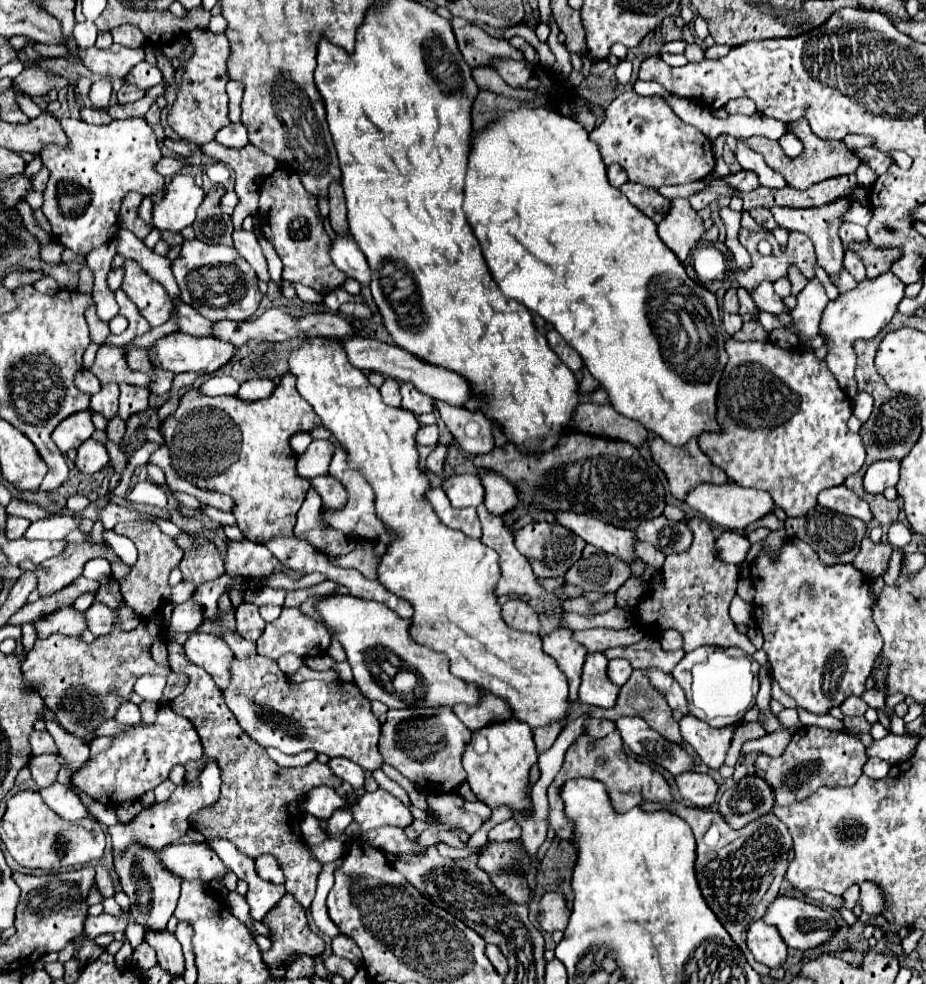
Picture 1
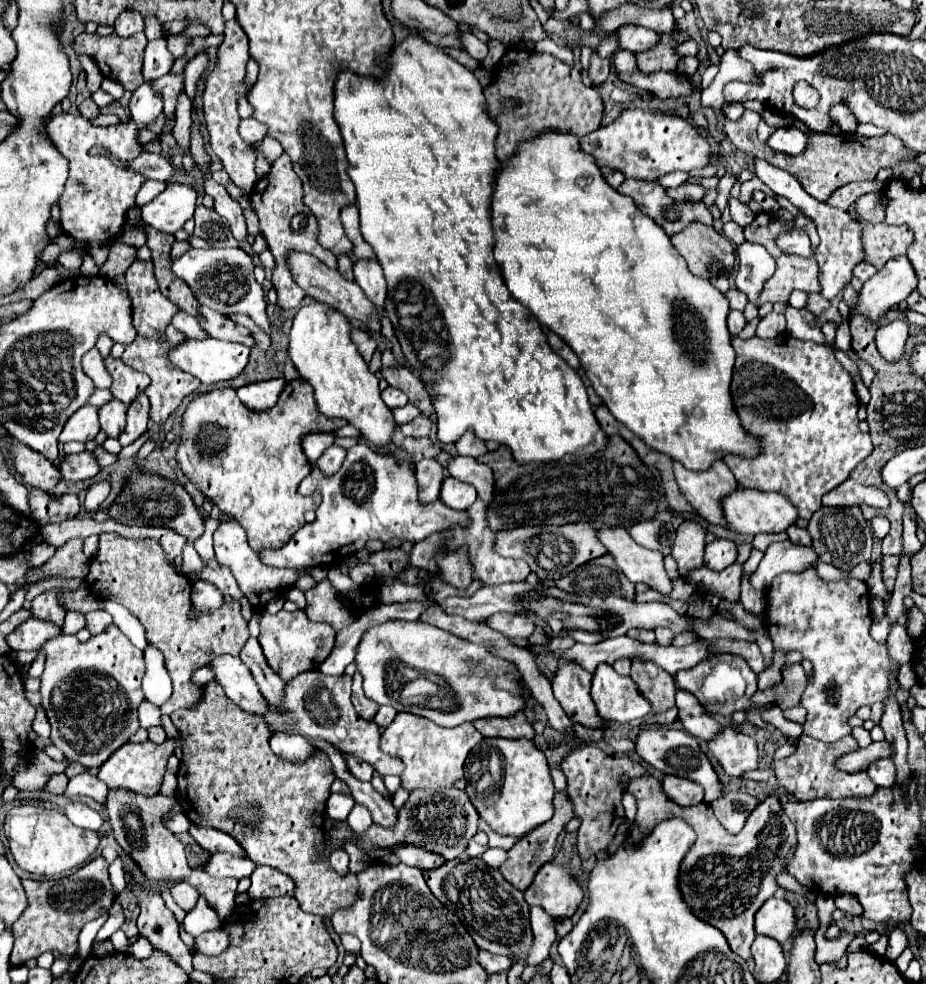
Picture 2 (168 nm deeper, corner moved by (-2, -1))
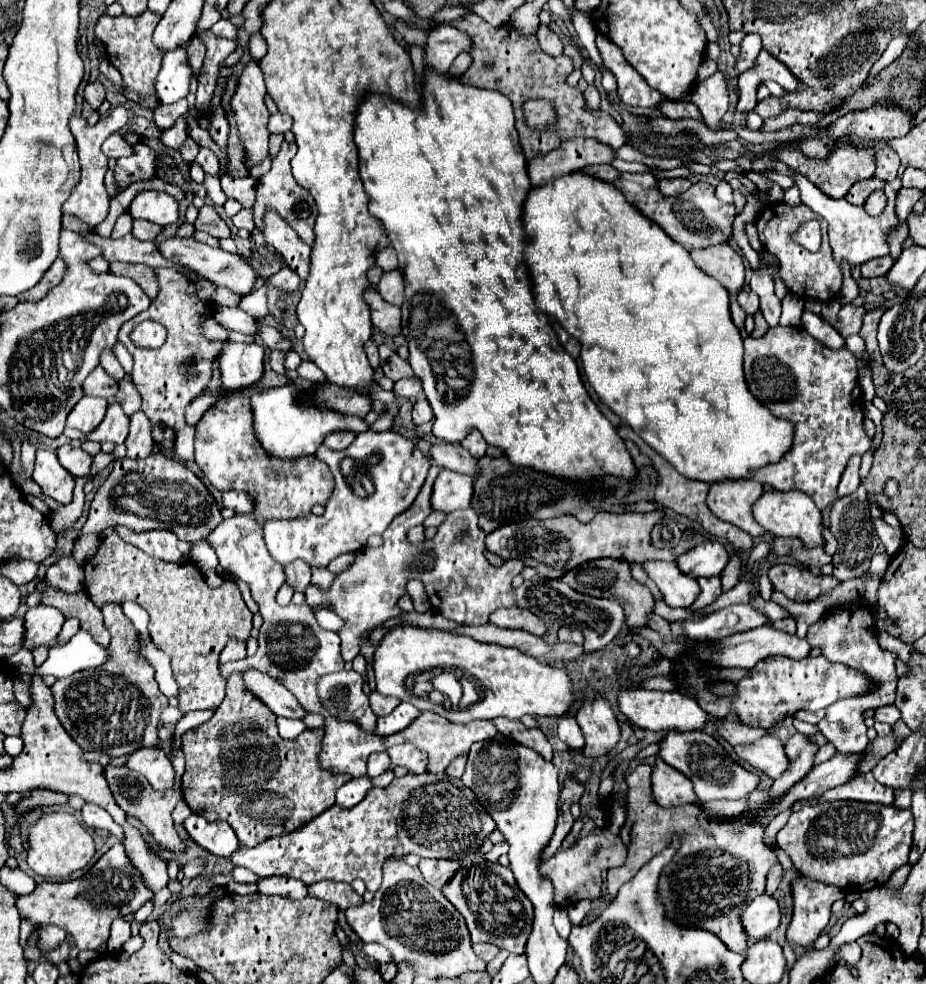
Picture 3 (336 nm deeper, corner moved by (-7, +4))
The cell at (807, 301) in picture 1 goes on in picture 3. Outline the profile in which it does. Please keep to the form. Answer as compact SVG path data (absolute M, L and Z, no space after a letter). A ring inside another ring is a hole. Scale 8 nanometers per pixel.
M793 172L791 180L801 192L801 202L829 222L829 244L831 244L831 250L833 250L833 258L839 266L841 266L841 262L847 262L849 266L859 266L867 260L889 254L889 246L885 242L885 230L891 230L897 224L897 216L895 216L895 210L893 210L893 200L895 200L897 190L901 188L901 174L897 174L895 180L887 182L887 208L885 208L883 214L879 214L875 218L865 214L863 206L849 204L845 198L833 200L833 198L825 196L817 186L813 186L807 178L803 178L797 172Z

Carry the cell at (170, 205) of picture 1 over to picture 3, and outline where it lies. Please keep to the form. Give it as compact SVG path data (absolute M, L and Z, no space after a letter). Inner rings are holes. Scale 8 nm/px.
M145 190L145 192L139 192L131 202L129 214L133 218L149 220L159 226L175 224L179 220L179 200L167 192Z

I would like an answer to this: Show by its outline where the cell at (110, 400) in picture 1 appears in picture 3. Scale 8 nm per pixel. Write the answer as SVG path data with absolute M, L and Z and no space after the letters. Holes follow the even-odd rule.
M115 402L115 404L109 404L103 422L87 438L95 442L123 444L127 434L129 434L129 416L121 410L121 404Z

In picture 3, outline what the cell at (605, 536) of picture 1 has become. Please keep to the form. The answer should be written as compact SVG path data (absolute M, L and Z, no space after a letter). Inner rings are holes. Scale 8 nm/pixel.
M647 560L641 562L643 570L649 574L649 578L657 584L657 588L665 594L665 602L671 608L687 608L695 602L699 594L699 584L695 578L681 574L679 566L675 562L663 562L663 560Z

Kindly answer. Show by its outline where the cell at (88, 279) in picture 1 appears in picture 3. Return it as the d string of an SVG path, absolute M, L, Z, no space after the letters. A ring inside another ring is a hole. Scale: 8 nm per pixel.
M125 212L125 214L121 214L121 216L117 218L117 222L115 222L115 228L113 228L111 238L113 238L113 240L123 238L125 234L129 234L129 232L131 232L131 226L133 226L133 218L131 218L127 212Z

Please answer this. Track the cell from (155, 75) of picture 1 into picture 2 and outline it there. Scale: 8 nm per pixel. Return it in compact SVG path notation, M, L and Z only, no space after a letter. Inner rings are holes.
M156 39L156 41L148 41L146 51L144 51L144 79L146 81L154 81L166 73L170 73L174 65L174 55L168 51L166 47L166 39Z

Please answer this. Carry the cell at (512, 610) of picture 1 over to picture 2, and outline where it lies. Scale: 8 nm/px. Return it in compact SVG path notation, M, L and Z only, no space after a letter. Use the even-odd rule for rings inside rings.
M494 613L486 621L494 631L502 633L508 639L514 637L530 637L534 633L534 623L528 621L524 615L514 613Z

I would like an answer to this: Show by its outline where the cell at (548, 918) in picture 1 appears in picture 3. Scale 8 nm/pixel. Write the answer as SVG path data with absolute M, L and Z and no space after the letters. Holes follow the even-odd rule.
M605 828L599 834L591 834L579 840L569 850L559 850L553 858L545 860L541 864L541 874L547 880L551 880L555 888L555 904L559 908L571 908L579 900L593 902L601 898L601 872L623 866L625 858L627 858L627 846L619 838L619 834L613 834L609 828Z

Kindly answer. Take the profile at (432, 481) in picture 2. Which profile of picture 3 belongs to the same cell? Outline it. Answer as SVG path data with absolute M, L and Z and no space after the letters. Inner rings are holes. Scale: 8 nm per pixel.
M435 464L429 468L427 480L419 496L405 514L399 514L389 524L389 530L385 530L383 534L381 548L359 550L355 564L337 574L327 592L321 592L315 586L309 586L305 590L307 604L311 608L317 606L333 608L335 614L345 620L345 626L337 632L341 638L341 656L345 660L353 660L359 654L359 638L365 630L371 630L377 624L401 614L401 610L397 608L397 600L405 594L405 584L411 578L417 578L425 584L425 592L429 596L433 610L459 624L483 626L489 622L489 614L495 612L497 608L515 606L511 580L525 568L525 564L519 558L509 558L501 566L491 566L487 562L485 558L487 534L479 528L478 514L473 508L447 514L433 538L416 546L411 546L407 542L405 538L407 530L411 526L421 524L421 520L433 512L431 492L439 472L441 468Z

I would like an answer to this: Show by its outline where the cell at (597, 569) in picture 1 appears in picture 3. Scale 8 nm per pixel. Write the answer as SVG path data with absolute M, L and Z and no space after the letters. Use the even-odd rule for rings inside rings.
M599 558L593 562L585 562L573 570L569 570L563 578L565 584L569 584L573 590L581 592L581 594L589 594L589 596L599 596L603 598L605 592L615 598L617 602L621 602L623 610L625 610L625 618L627 618L627 628L635 630L635 628L645 628L649 618L653 616L653 606L655 600L651 596L651 592L647 590L647 586L639 584L633 576L631 576L631 564L625 560L615 560L615 558Z

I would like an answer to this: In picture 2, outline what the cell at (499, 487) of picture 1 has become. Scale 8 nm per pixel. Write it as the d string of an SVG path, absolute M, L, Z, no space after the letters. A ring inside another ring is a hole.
M454 457L448 461L446 465L448 475L464 481L464 483L472 483L478 497L488 503L492 499L492 491L494 491L494 475L492 469L488 465L478 463L472 457Z

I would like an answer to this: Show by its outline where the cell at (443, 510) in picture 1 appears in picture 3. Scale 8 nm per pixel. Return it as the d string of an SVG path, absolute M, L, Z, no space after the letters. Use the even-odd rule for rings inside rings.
M391 430L361 432L353 444L341 452L321 446L315 454L325 462L335 478L335 490L325 504L323 516L305 516L299 520L273 520L263 528L265 544L275 562L287 566L297 558L311 568L327 568L327 564L345 552L357 552L373 534L383 534L397 514L403 514L423 486L423 474L429 470L429 458L421 454L417 444Z

